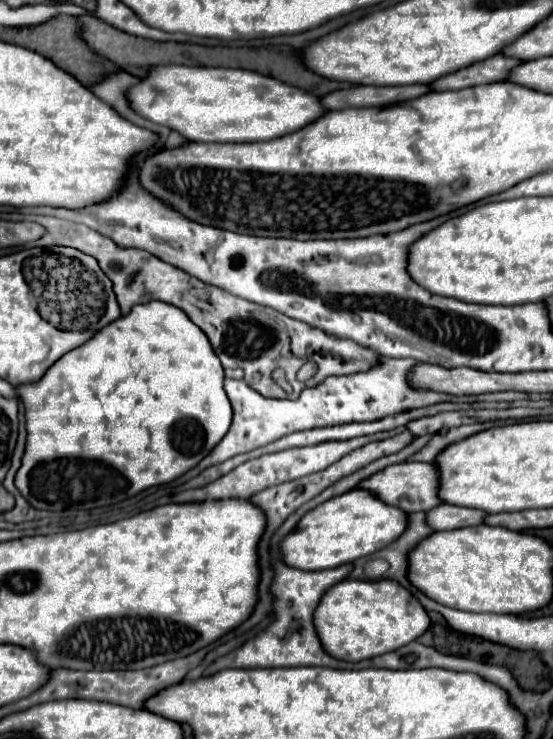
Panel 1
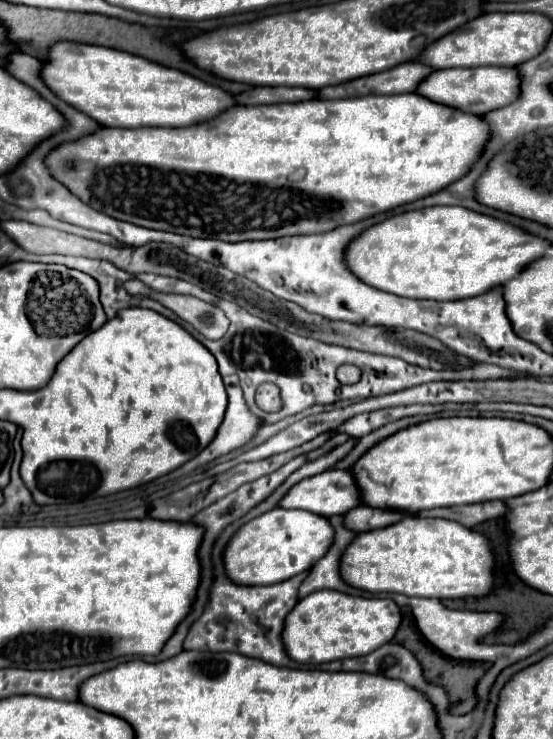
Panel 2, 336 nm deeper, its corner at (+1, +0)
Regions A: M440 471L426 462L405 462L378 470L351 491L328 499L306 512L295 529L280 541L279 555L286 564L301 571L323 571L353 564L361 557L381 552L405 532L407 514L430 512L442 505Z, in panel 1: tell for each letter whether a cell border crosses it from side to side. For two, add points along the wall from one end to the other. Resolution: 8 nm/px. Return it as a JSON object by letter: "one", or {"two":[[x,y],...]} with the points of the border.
{"A":{"two":[[355,489],[367,490],[386,504],[401,508],[407,513]]}}

